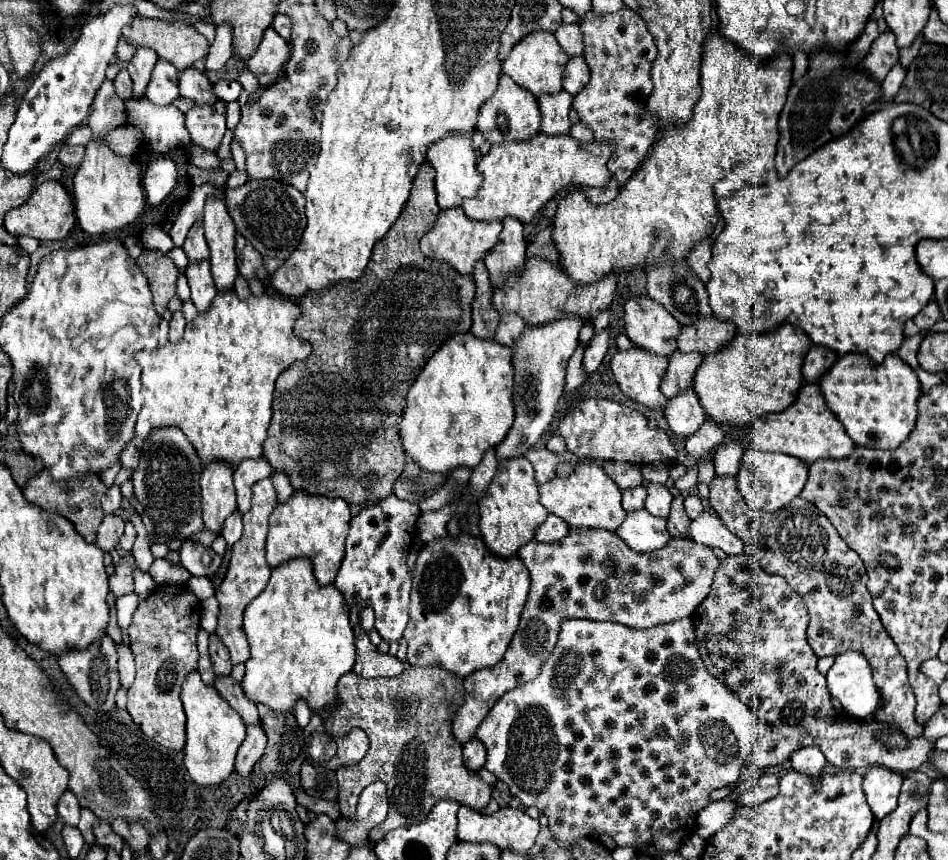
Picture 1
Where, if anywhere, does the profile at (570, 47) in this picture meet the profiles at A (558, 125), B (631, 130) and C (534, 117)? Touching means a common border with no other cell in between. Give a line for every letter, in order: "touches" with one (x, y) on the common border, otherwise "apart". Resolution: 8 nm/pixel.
A: apart
B: touches (582, 38)
C: apart

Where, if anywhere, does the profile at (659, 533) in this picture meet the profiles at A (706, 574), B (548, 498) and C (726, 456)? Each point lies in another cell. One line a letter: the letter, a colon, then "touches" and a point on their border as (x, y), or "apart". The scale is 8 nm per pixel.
A: touches (636, 550)
B: touches (622, 522)
C: apart

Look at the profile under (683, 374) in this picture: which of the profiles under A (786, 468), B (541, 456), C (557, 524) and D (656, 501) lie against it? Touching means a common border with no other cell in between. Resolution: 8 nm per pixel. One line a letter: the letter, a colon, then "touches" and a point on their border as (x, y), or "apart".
A: apart
B: apart
C: apart
D: apart

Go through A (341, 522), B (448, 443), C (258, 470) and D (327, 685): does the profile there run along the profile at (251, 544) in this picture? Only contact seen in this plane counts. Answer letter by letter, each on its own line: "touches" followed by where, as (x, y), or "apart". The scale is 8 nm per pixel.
A: touches (266, 538)
B: apart
C: touches (251, 493)
D: touches (243, 615)

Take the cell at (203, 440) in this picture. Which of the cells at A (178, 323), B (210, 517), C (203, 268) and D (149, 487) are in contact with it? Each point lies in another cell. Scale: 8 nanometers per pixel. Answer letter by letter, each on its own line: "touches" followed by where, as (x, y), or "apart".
A: touches (182, 335)
B: touches (221, 462)
C: touches (210, 304)
D: touches (183, 434)

